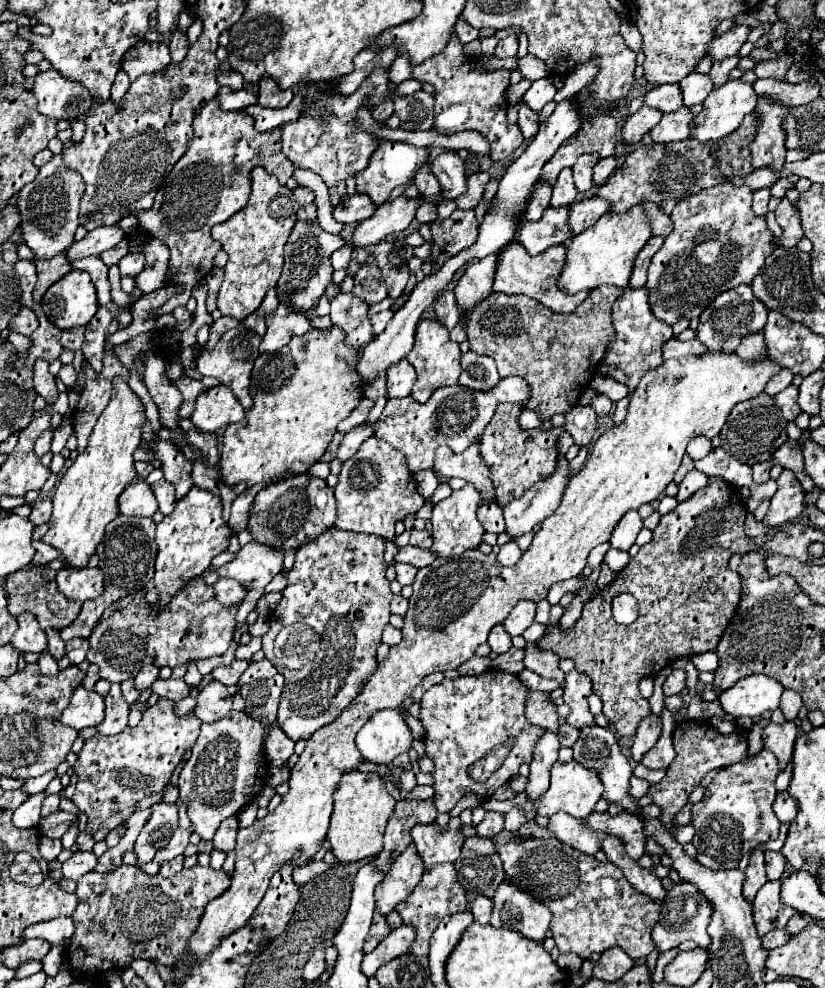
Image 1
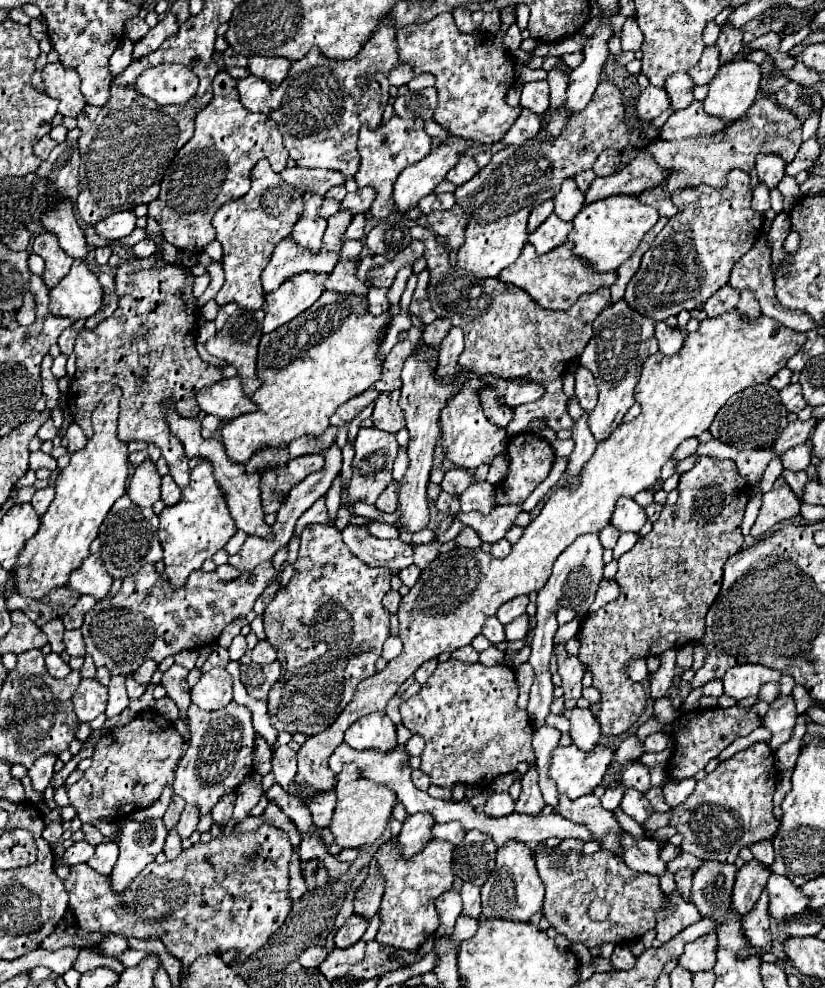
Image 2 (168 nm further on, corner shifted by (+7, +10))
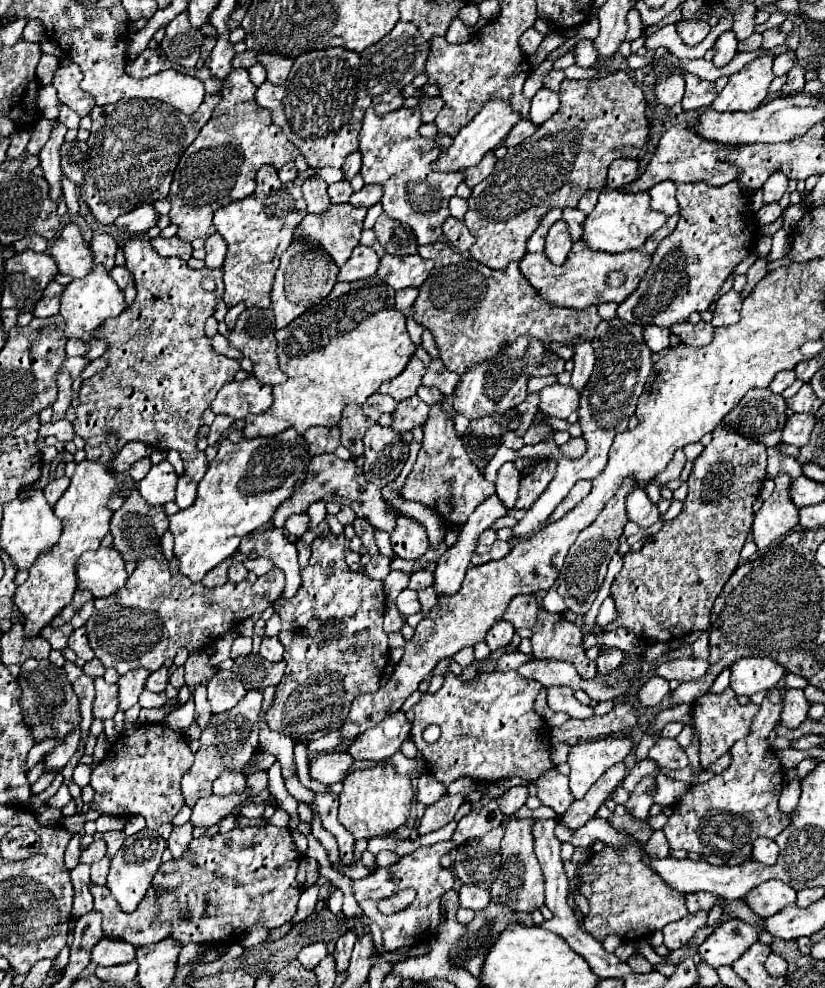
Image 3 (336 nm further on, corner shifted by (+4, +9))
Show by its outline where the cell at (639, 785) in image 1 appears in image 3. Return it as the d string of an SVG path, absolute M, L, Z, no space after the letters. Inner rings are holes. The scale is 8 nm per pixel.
M644 777L638 785L636 785L636 789L632 791L632 795L630 795L630 799L626 801L626 811L634 817L634 819L638 819L638 821L646 821L648 819L648 811L650 811L650 807L652 807L652 803L654 803L654 797L648 793L648 787L654 783L654 777Z

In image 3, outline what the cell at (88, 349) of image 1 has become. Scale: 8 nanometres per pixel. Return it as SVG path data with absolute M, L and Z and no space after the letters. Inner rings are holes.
M114 267L110 271L112 279L118 283L118 287L122 287L122 293L126 297L126 303L132 305L134 297L136 297L136 287L134 287L134 279L132 279L132 273L126 269L126 267Z

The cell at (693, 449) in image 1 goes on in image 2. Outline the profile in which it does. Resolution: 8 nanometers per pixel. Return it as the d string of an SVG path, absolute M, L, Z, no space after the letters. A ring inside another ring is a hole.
M687 438L685 442L681 442L679 444L679 448L675 450L675 460L683 460L683 458L687 458L687 456L691 456L691 454L695 454L695 450L697 450L697 446L699 446L699 440L697 438Z

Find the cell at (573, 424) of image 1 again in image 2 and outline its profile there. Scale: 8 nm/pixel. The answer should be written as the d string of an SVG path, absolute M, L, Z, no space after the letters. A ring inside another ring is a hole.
M587 414L579 416L573 426L571 426L571 432L573 432L573 442L575 442L575 450L571 452L569 456L569 466L567 466L567 478L565 482L569 486L575 486L577 480L579 480L579 472L581 472L581 466L591 458L595 446L597 446L597 440L591 436L591 430L587 428Z

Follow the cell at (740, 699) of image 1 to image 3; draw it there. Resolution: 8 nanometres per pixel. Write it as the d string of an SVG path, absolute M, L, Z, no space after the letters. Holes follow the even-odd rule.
M742 657L734 661L730 671L732 671L730 679L732 691L736 695L748 697L752 697L758 691L768 691L786 675L786 669L770 661L768 657Z

